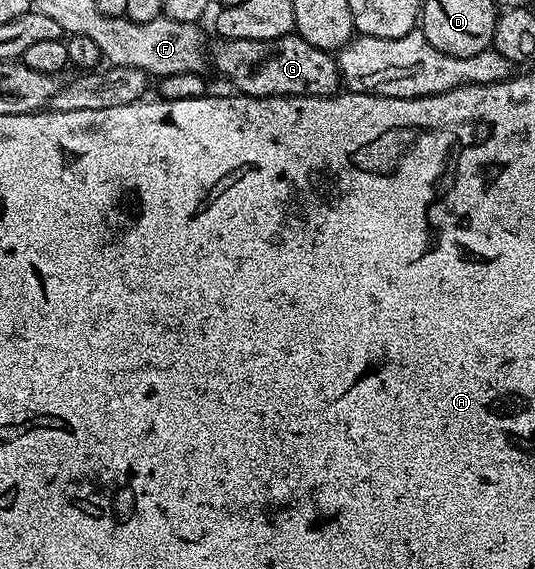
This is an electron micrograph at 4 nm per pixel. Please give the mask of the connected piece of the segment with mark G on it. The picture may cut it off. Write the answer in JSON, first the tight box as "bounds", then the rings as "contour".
{"bounds":[209,33,341,99],"contour":[[[294,33],[269,41],[225,39],[209,47],[209,63],[216,67],[240,95],[264,99],[270,95],[312,95],[320,99],[341,91],[339,60]]]}

